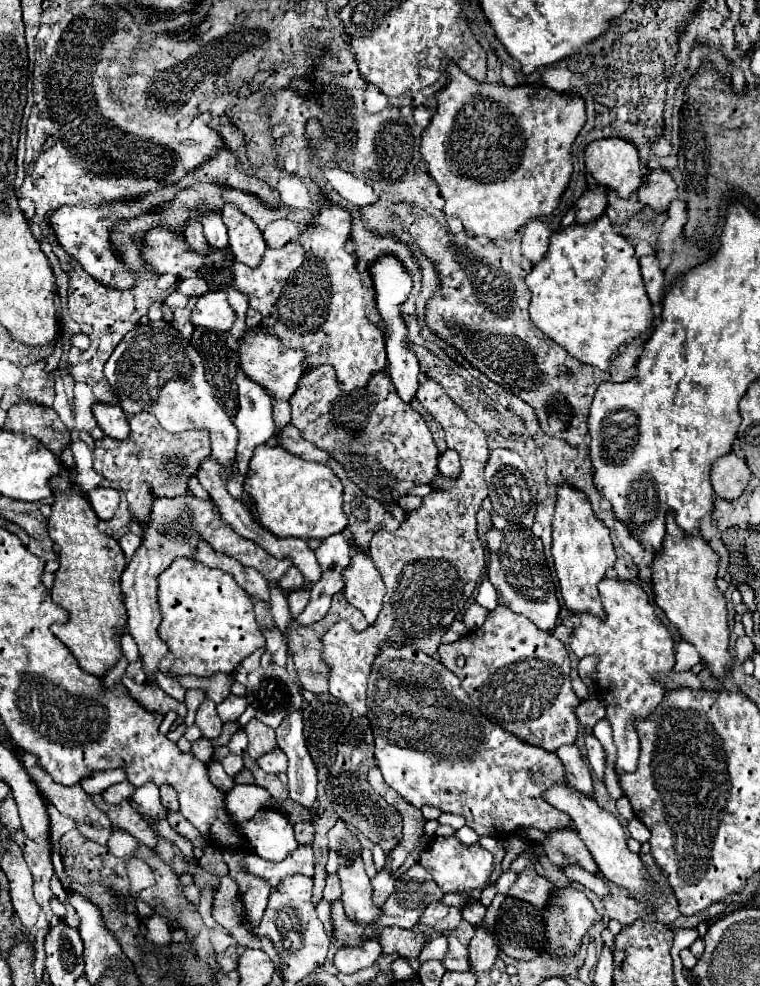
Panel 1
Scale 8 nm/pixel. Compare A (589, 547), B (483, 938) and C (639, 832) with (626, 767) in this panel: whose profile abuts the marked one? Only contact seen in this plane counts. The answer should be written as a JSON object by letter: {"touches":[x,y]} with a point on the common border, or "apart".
{"A":{"touches":[601,604]},"B":"apart","C":"apart"}

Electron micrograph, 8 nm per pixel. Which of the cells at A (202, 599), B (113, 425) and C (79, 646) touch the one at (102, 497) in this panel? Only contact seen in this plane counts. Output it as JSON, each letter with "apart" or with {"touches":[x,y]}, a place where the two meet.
{"A":"apart","B":"apart","C":{"touches":[91,506]}}

